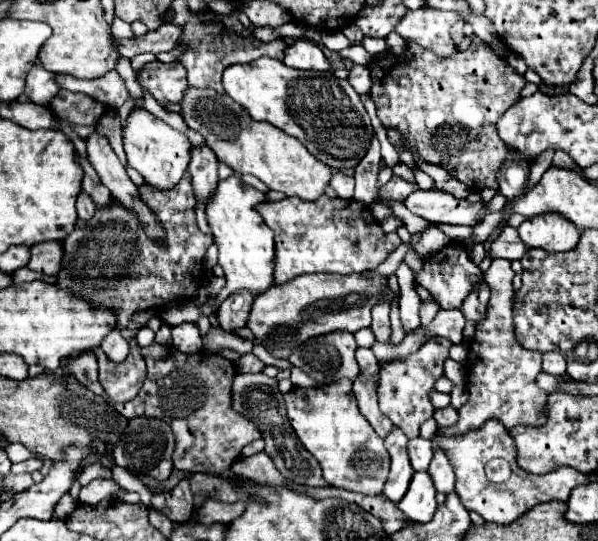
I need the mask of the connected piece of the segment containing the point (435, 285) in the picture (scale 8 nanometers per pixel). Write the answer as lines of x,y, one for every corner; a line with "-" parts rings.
450,243
430,257
418,255
418,259
420,259
422,267
420,267
420,271
414,273
416,283
426,287
434,295
434,299
440,303
440,307
444,307
444,309
460,307
464,297
472,291
472,285
482,279
482,271
468,259
468,251
460,243

